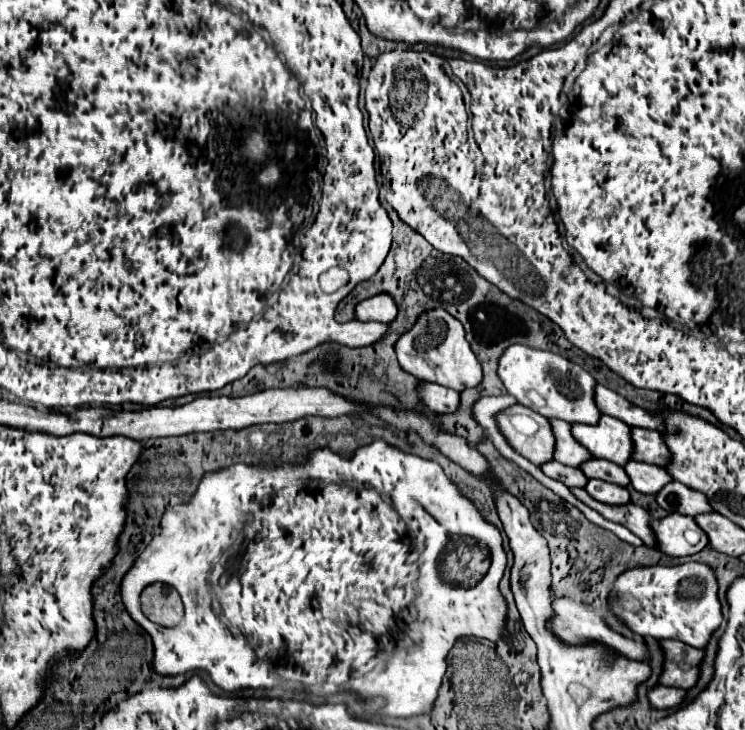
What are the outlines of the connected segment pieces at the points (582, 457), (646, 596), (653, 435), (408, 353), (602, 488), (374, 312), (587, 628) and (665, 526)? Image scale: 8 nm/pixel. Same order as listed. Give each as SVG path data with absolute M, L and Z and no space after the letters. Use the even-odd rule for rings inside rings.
M550 419L554 437L556 437L556 451L554 459L570 465L570 467L580 467L580 463L586 463L592 455L586 447L582 447L574 437L572 437L572 425L564 423L560 419Z
M688 561L674 567L636 567L622 573L610 593L612 611L642 637L678 639L692 647L706 647L712 633L722 623L718 581L704 563Z
M632 429L634 439L634 459L644 461L658 467L668 467L668 459L672 459L662 435L658 431L648 429Z
M432 309L432 311L422 313L416 325L398 339L396 355L404 371L412 373L414 377L422 381L450 387L454 391L478 387L484 377L482 365L464 337L464 327L444 309Z
M590 479L586 485L586 491L600 503L608 505L626 505L630 503L630 493L624 487L616 487L612 483L604 483L600 479Z
M374 295L360 305L356 305L356 319L360 321L380 321L380 323L390 323L396 319L396 303L390 295Z
M550 591L550 599L552 599L552 617L546 621L546 625L550 627L552 635L556 633L558 639L564 643L564 645L588 645L588 643L598 643L598 645L604 645L606 649L626 657L626 659L634 659L634 661L648 661L650 659L650 651L646 647L646 643L638 643L634 639L628 639L620 633L616 633L614 629L610 629L602 615L598 615L594 611L592 605L584 605L580 601L574 601L570 597L560 597L560 595L554 595Z
M676 513L660 521L654 521L652 527L656 531L658 549L666 555L674 555L674 557L694 555L704 547L708 547L708 535L698 527L698 523L692 517L684 517ZM690 531L694 531L700 537L698 543L690 543L690 539L686 539L686 533Z

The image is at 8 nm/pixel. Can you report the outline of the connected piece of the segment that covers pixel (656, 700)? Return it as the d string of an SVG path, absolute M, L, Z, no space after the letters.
M658 685L648 693L648 699L650 699L652 707L656 707L656 709L676 707L684 701L684 697L686 697L684 689L674 689L674 687L664 687L664 685Z

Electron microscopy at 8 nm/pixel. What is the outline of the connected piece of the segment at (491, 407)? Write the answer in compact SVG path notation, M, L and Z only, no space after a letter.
M512 395L482 397L482 399L478 399L476 405L474 405L474 419L476 419L476 423L480 423L480 425L484 427L486 435L492 439L494 447L496 447L506 459L514 461L514 463L520 465L524 471L528 471L532 477L536 477L544 487L548 487L550 477L546 477L546 475L542 473L542 469L536 467L534 463L530 463L526 457L522 457L520 453L516 453L516 451L510 447L510 443L506 441L506 437L504 437L504 435L500 433L500 429L498 429L498 423L496 423L496 419L494 419L496 413L500 413L500 411L504 411L504 409L508 409L508 407L512 407L512 405L516 405L516 399L512 399Z

